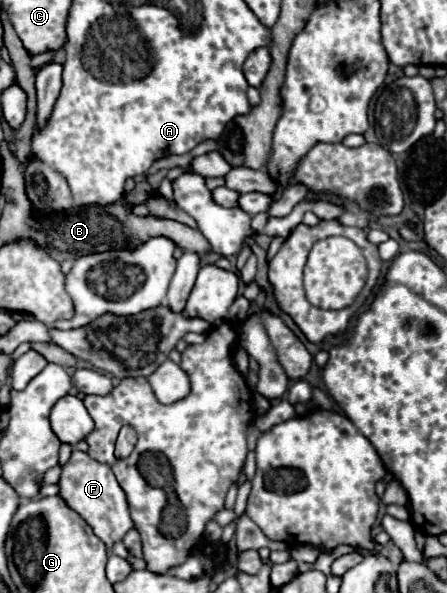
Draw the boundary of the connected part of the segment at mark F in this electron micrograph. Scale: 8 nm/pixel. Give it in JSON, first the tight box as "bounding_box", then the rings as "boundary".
{"bounding_box":[58,449,134,549],"boundary":[[[78,449],[72,451],[70,461],[62,467],[62,477],[58,481],[60,485],[60,497],[76,511],[80,513],[86,523],[94,529],[94,533],[106,543],[110,549],[116,541],[122,541],[122,537],[134,527],[134,521],[130,521],[128,501],[124,489],[118,485],[112,469],[104,463],[94,461],[88,453],[82,453]]]}

